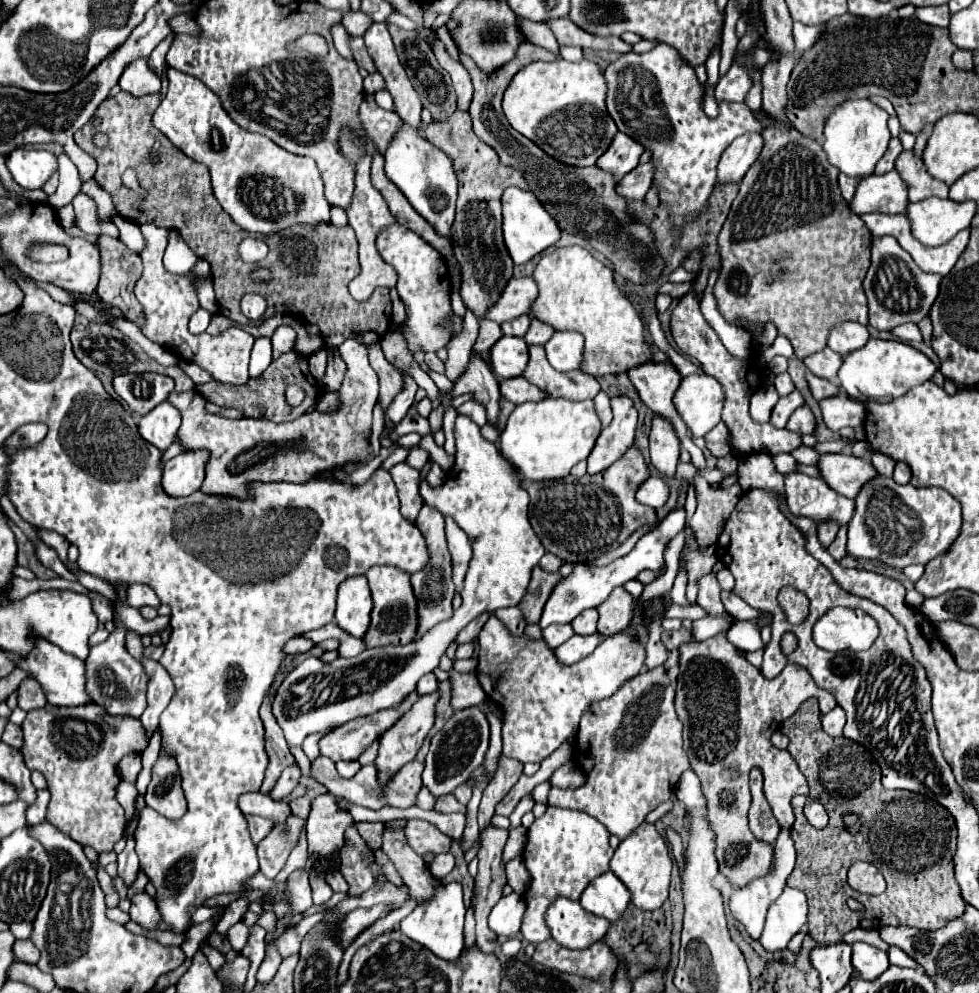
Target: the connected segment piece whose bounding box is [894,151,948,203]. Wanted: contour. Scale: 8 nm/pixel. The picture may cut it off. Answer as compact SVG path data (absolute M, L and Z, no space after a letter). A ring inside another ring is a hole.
M902 151L894 163L894 169L908 183L908 197L912 203L924 201L928 197L948 197L948 185L934 179L926 171L926 165L920 155L914 155L912 151Z

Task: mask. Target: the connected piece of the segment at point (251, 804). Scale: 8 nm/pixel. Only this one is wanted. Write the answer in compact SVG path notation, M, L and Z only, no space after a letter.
M246 793L246 797L242 797L240 801L240 809L244 811L244 815L259 815L273 819L274 827L284 823L286 817L291 814L291 809L286 803L276 803L262 793Z

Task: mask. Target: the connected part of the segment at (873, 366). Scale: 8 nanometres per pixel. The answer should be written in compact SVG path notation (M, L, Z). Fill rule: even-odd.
M870 339L862 349L844 357L844 363L838 371L840 387L848 397L858 401L890 401L906 395L912 387L922 385L936 373L936 365L916 351L914 347L902 341L882 341Z

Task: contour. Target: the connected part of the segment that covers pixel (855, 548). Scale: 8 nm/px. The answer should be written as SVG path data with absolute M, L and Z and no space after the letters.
M876 477L856 497L856 511L848 523L846 551L858 559L876 559L896 569L912 563L926 565L950 549L961 526L961 505L950 493L938 487L898 485L894 479Z

